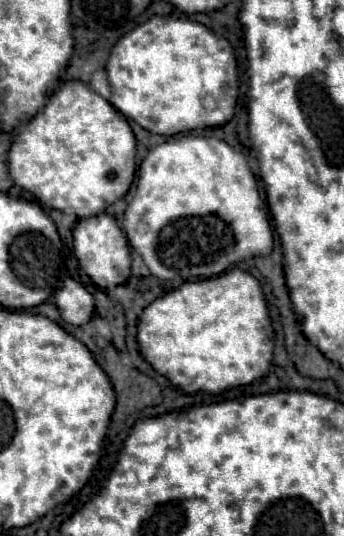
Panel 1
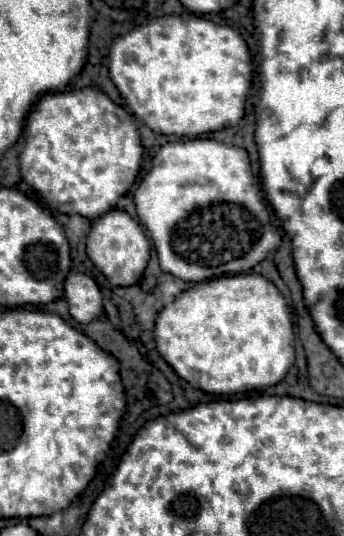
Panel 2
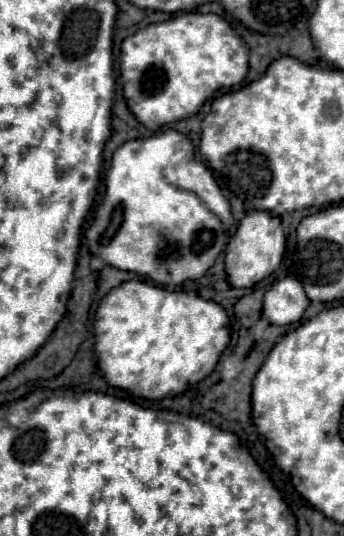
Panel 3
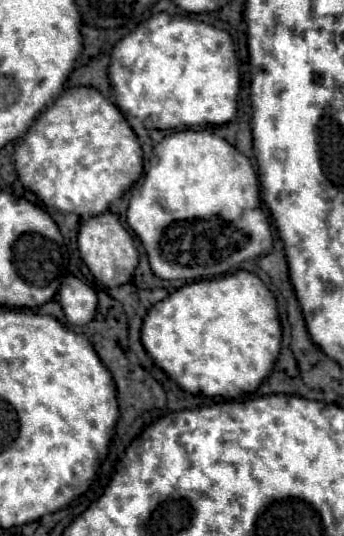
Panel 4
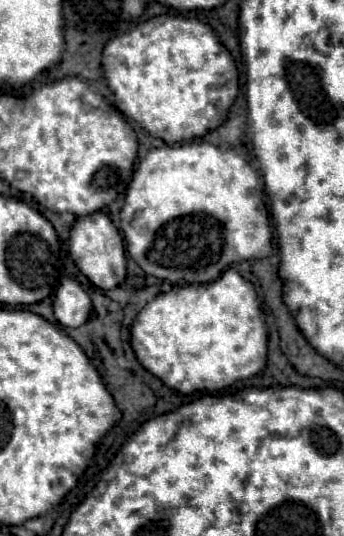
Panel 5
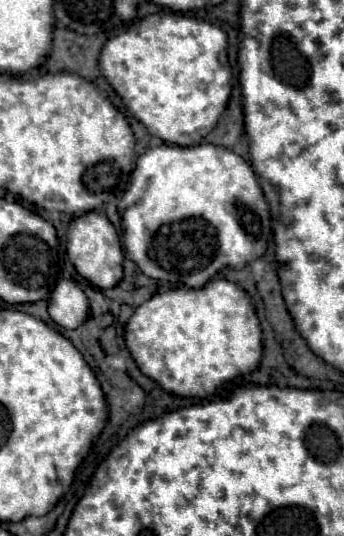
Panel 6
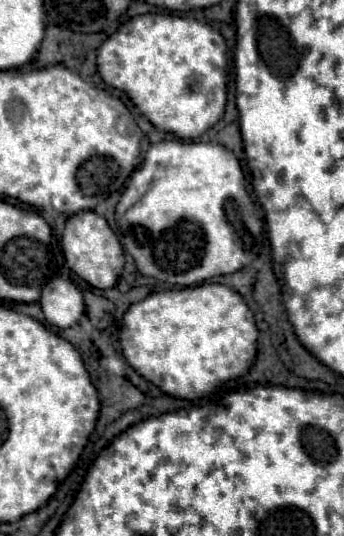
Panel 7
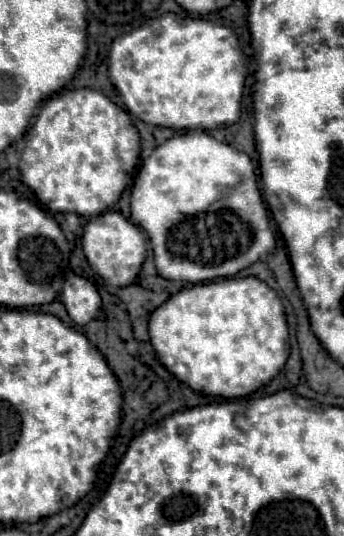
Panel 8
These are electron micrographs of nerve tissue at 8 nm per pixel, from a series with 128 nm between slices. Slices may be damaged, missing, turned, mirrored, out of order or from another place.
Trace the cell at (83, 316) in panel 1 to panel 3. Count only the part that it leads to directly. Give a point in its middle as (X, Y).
(283, 304)

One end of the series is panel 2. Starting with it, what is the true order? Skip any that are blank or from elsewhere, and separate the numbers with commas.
2, 8, 4, 1, 5, 6, 7, 3

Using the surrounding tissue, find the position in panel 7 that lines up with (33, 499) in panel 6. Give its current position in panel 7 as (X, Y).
(33, 499)

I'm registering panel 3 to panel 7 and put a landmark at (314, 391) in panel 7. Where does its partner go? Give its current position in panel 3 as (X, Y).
(29, 391)

